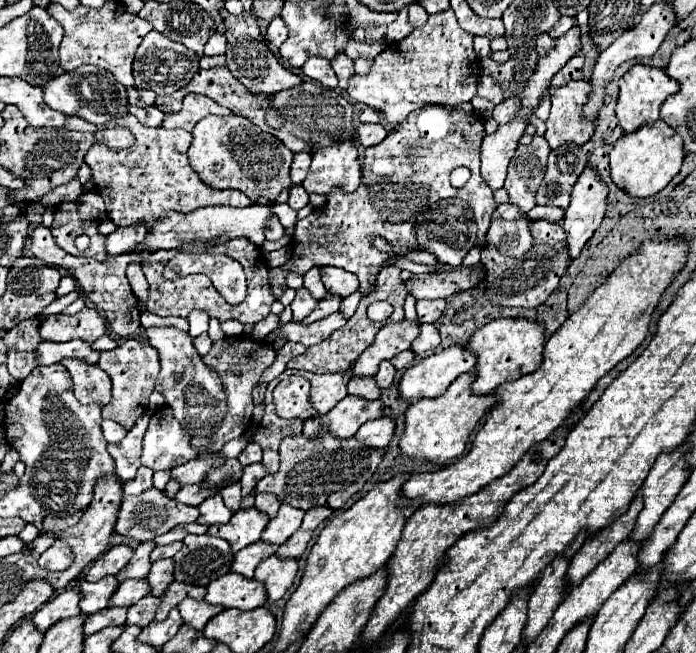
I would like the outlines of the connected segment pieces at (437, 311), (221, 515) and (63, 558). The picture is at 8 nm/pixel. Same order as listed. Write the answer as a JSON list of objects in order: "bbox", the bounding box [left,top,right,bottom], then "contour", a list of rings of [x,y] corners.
[{"bbox":[416,300,446,324],"contour":[[[418,300],[416,312],[418,312],[420,324],[436,322],[442,316],[444,308],[446,308],[446,300]]]},{"bbox":[198,494,234,524],"contour":[[[220,494],[210,496],[210,498],[204,500],[198,508],[200,508],[200,518],[198,518],[200,524],[224,524],[224,522],[228,522],[228,520],[232,518],[232,514],[234,514],[230,508],[224,506]]]},{"bbox":[38,540,74,570],"contour":[[[56,540],[38,560],[38,564],[46,570],[66,570],[72,566],[72,560],[74,560],[74,554],[72,554],[72,548],[66,544],[66,542],[60,542]]]}]

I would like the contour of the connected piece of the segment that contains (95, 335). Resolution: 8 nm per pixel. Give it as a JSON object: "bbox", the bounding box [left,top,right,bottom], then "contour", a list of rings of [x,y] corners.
{"bbox":[40,308,106,344],"contour":[[[82,308],[74,316],[56,314],[40,324],[40,338],[48,342],[68,342],[80,338],[88,344],[106,334],[104,318],[94,308]]]}

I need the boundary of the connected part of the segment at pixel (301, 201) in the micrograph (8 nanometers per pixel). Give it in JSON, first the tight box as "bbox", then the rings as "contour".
{"bbox":[288,186,308,212],"contour":[[[296,186],[296,188],[292,188],[288,204],[290,204],[290,208],[292,208],[292,210],[296,210],[296,212],[298,212],[300,208],[304,208],[304,206],[308,204],[308,192],[306,192],[302,186]]]}

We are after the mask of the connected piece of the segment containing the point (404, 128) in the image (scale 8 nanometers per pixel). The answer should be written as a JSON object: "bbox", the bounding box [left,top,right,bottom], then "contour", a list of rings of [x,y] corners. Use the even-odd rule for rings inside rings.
{"bbox":[268,106,498,300],"contour":[[[428,106],[428,108],[420,108],[420,110],[412,112],[406,120],[396,124],[380,144],[366,148],[364,162],[362,162],[360,186],[350,194],[344,192],[342,188],[332,188],[332,192],[328,194],[328,200],[322,208],[314,208],[312,214],[308,214],[304,220],[296,222],[296,230],[294,230],[292,244],[290,244],[292,260],[288,260],[280,268],[272,268],[268,274],[268,282],[272,288],[274,300],[280,300],[282,292],[286,290],[286,274],[288,272],[296,272],[296,274],[304,276],[310,268],[324,266],[324,264],[338,266],[338,268],[344,268],[344,270],[356,274],[360,280],[362,296],[368,296],[376,286],[376,276],[382,270],[382,266],[386,266],[388,262],[394,264],[400,256],[406,256],[406,252],[410,252],[410,250],[420,250],[420,246],[416,242],[414,224],[418,222],[418,214],[428,210],[428,206],[432,206],[436,202],[436,198],[456,196],[456,198],[466,200],[470,204],[470,208],[474,210],[474,218],[476,218],[476,226],[478,226],[478,246],[484,246],[486,234],[490,228],[490,218],[492,218],[494,210],[498,208],[498,204],[492,196],[490,186],[480,176],[480,140],[486,134],[482,122],[484,122],[484,118],[478,114],[452,112],[450,106]],[[458,166],[466,166],[472,176],[466,182],[466,186],[452,188],[450,172]],[[376,236],[384,238],[392,246],[392,250],[390,252],[378,250],[374,246]]]}

